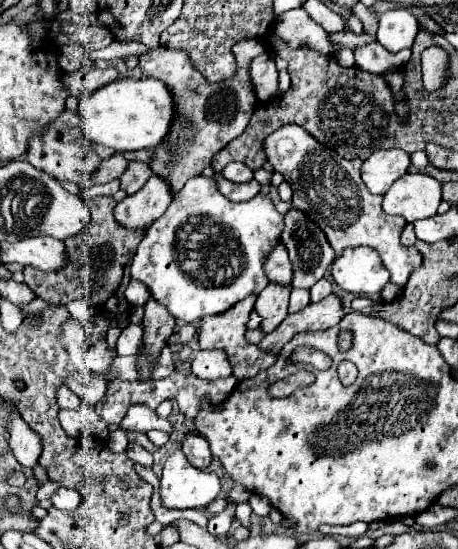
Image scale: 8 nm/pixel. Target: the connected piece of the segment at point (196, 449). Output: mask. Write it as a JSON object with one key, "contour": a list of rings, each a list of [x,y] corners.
{"contour":[[[190,434],[186,436],[184,444],[182,444],[182,452],[186,454],[186,458],[190,460],[190,464],[194,468],[206,470],[212,462],[212,454],[208,448],[208,440],[204,440],[200,434]]]}

